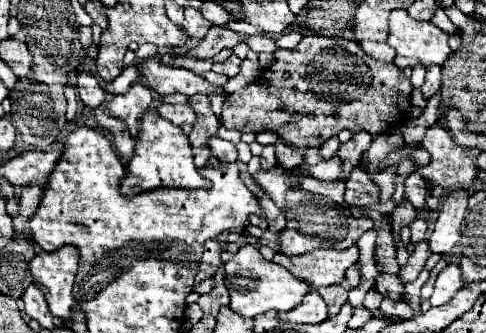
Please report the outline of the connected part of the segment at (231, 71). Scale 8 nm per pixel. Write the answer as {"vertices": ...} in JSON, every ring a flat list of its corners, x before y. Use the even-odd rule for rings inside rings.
{"vertices":[[233,54,233,56,229,56,225,62,213,64,211,70,217,72,217,74,223,74,223,76,227,76,227,78,233,78,233,76,239,74,239,66,241,66,241,60]]}

